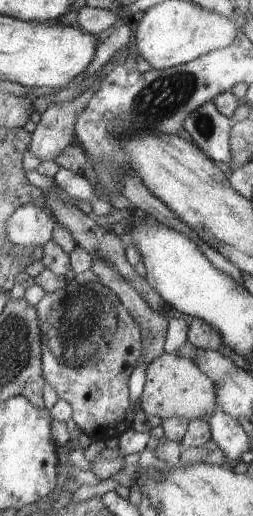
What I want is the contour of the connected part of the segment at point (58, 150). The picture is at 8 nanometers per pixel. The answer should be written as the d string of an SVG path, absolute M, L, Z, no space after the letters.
M95 80L91 87L74 100L49 104L32 132L28 146L37 158L41 161L54 161L65 152L69 144L73 144L75 123L100 86L101 81Z

